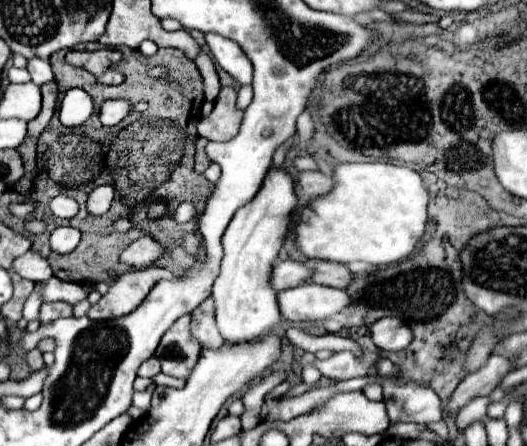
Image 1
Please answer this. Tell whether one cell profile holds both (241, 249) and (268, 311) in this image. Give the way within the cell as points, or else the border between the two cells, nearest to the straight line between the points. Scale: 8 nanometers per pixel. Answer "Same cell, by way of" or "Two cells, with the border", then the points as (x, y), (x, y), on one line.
Same cell, by way of (243, 280)

